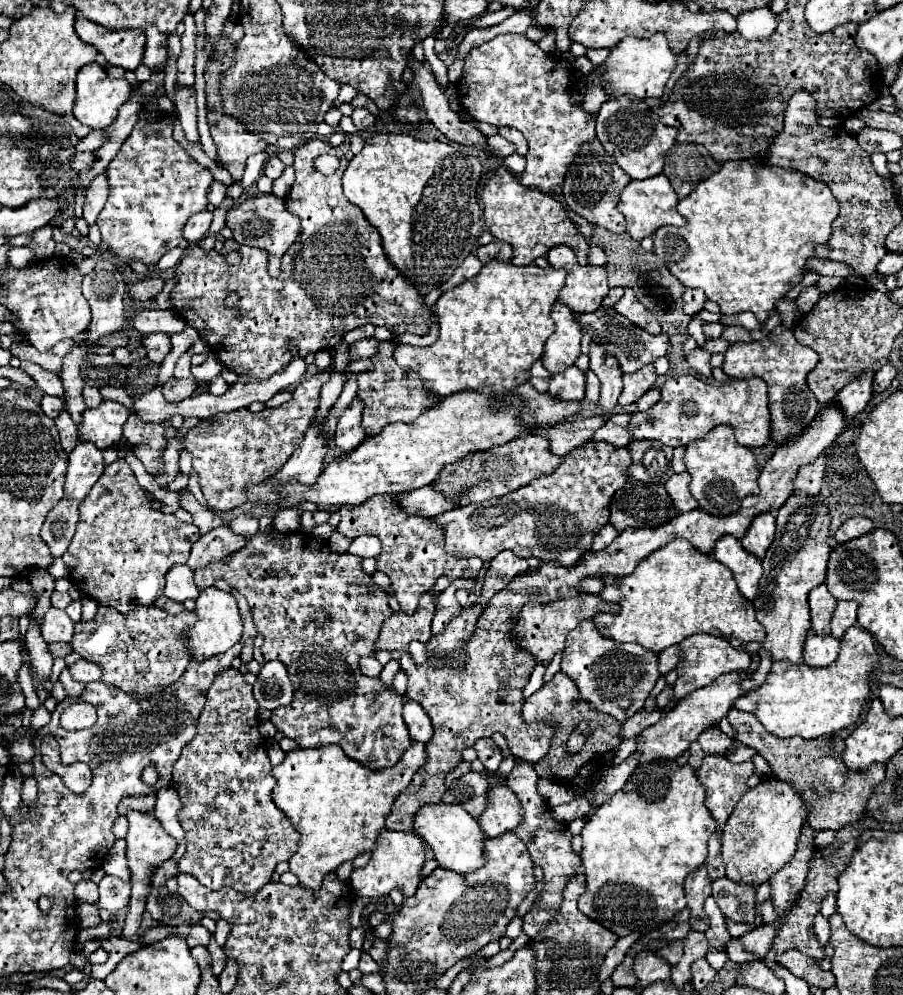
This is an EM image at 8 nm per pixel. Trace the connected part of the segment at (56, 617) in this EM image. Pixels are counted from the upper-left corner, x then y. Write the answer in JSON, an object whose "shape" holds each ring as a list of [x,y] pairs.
{"shape":[[[50,607],[48,613],[42,619],[42,637],[46,639],[46,643],[70,643],[72,633],[74,633],[74,621],[66,615],[66,611]]]}

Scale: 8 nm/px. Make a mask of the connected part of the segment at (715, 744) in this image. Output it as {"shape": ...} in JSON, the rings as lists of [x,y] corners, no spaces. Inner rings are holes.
{"shape":[[[710,727],[702,731],[698,737],[698,743],[704,749],[704,753],[720,753],[720,755],[724,755],[734,745],[734,741],[726,733],[722,733],[718,727]]]}

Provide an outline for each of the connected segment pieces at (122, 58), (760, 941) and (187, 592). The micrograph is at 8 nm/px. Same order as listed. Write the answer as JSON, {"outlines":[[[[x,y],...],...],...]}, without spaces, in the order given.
{"outlines":[[[[76,15],[76,35],[88,43],[94,45],[110,65],[118,65],[124,69],[136,69],[142,65],[142,53],[144,53],[144,31],[110,31],[102,25],[96,25],[88,21],[84,15]]],[[[760,925],[754,931],[748,931],[746,935],[738,937],[738,939],[740,939],[740,943],[742,943],[742,947],[746,951],[750,951],[752,955],[756,955],[758,959],[764,959],[766,953],[770,951],[770,943],[772,943],[772,939],[776,935],[774,927],[776,925]]],[[[174,565],[166,573],[166,589],[164,595],[172,601],[186,601],[198,597],[198,587],[194,583],[194,571],[186,565]]]]}

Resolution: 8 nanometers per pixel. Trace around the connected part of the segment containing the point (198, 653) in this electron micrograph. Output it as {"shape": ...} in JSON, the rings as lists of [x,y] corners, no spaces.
{"shape":[[[208,587],[196,599],[196,613],[198,613],[198,621],[188,631],[188,637],[190,637],[190,643],[188,645],[190,645],[190,651],[192,651],[194,659],[202,661],[202,659],[208,659],[212,655],[224,653],[236,641],[240,641],[240,635],[242,635],[242,619],[240,619],[240,611],[238,611],[238,605],[236,605],[234,595],[230,595],[226,591],[220,591],[216,587]]]}

